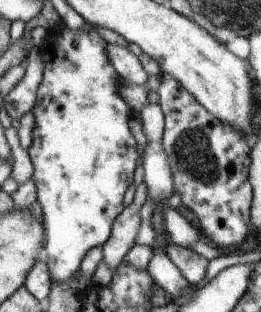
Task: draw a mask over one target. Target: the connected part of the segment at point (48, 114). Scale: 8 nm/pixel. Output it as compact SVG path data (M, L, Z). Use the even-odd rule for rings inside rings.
M88 23L77 31L58 25L49 31L45 42L39 46L45 62L44 80L37 92L32 143L28 152L35 169L38 203L46 231L44 255L51 282L59 284L71 282L87 252L109 241L117 218L126 209L123 204L125 194L135 182L139 150L137 140L131 134L131 106L119 94L120 75L109 62L107 46L107 40Z

